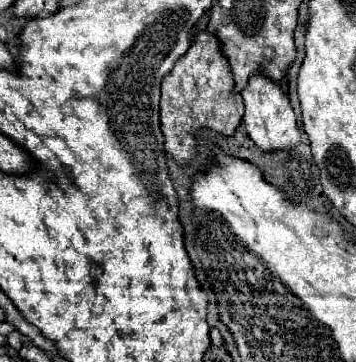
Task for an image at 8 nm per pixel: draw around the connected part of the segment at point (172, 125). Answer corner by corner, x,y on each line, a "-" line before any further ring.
201,30
193,36
187,54
183,54
175,62
173,70
161,82
161,132
165,138
165,152
171,154
179,164
187,164
195,154
195,138
191,134
195,134
197,128
207,126
223,134
233,134
241,118
243,118
243,98
239,92
233,90
233,74
229,70
227,58
221,54
221,44
215,34

